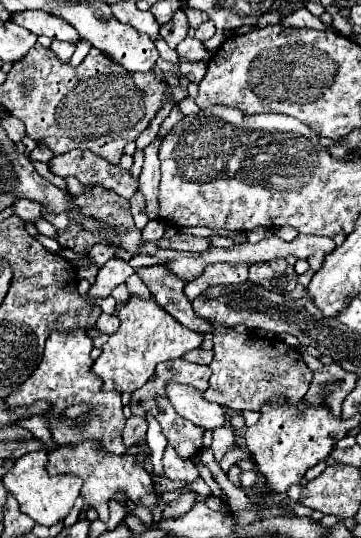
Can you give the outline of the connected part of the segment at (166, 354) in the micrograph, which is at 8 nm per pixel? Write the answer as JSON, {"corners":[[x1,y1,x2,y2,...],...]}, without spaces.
{"corners":[[131,296,123,306,119,306,117,316,121,320,119,330,109,336,101,356,91,366,91,372,103,380,105,390,131,394,149,380,159,362,181,358,185,352,199,348,203,342,201,332,193,332,179,324,153,298,141,300,139,296]]}

